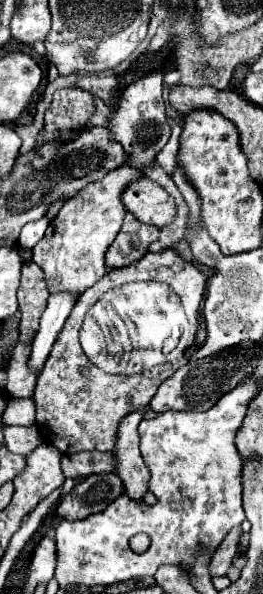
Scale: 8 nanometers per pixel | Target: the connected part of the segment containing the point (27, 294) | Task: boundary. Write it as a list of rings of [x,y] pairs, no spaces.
[[[22,265],[18,303],[20,303],[20,341],[28,343],[38,327],[38,319],[48,303],[48,287],[38,265]]]

